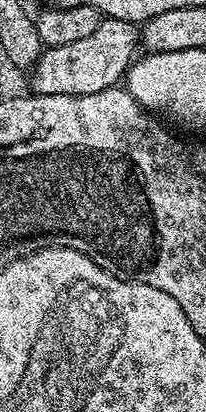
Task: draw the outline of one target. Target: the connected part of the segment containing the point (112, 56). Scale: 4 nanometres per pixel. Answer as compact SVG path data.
M106 17L101 26L86 39L77 40L74 44L48 47L31 72L32 91L43 95L73 97L105 91L126 75L136 55L136 46L139 46L138 23Z

